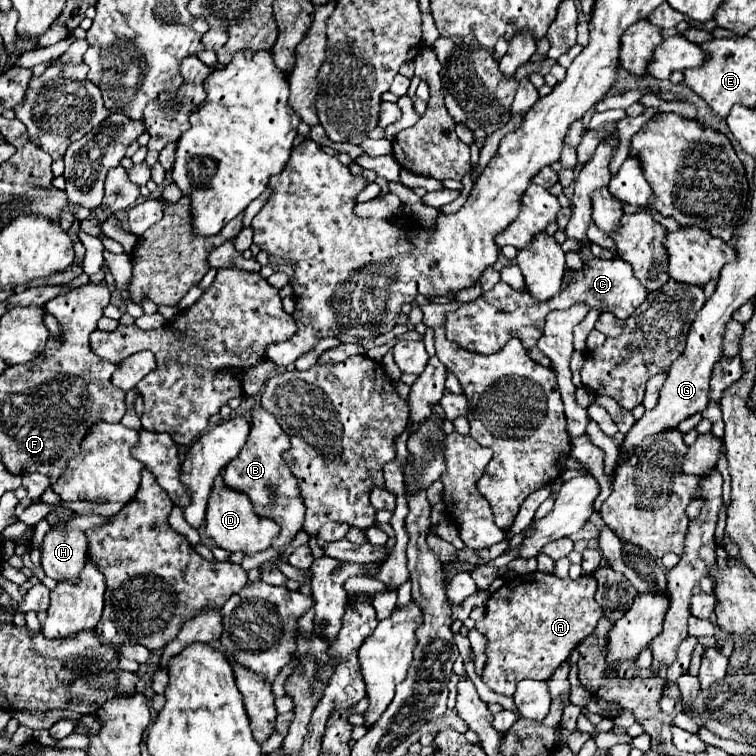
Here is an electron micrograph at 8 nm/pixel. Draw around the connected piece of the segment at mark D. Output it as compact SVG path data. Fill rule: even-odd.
M221 485L219 491L209 495L207 501L207 533L209 537L227 551L243 551L247 555L255 555L259 551L265 551L271 545L271 539L279 535L281 527L269 519L259 515L253 509L253 503L247 495L241 495L239 491L233 491L231 487Z

